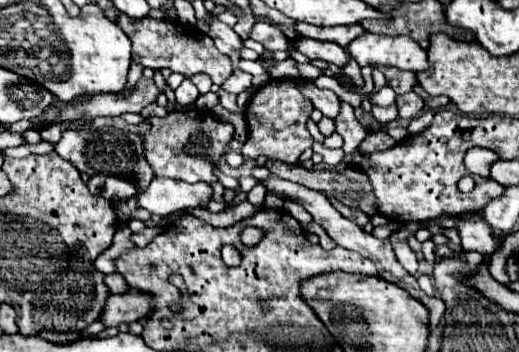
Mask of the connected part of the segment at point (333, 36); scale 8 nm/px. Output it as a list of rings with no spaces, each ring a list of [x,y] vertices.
[[[294,22],[294,30],[300,36],[308,36],[308,38],[316,38],[316,40],[330,40],[340,46],[348,46],[354,38],[358,38],[364,32],[364,28],[360,28],[358,24],[320,28],[320,26],[308,26],[304,22]]]

